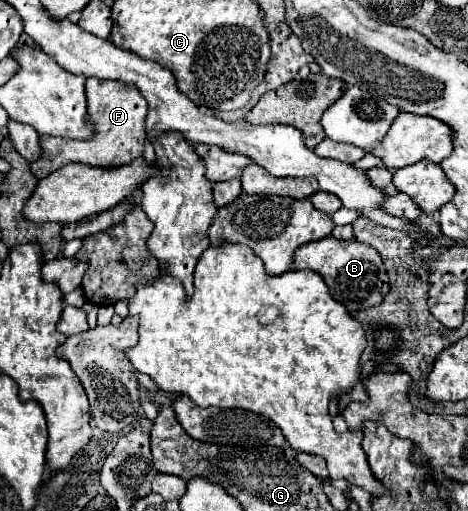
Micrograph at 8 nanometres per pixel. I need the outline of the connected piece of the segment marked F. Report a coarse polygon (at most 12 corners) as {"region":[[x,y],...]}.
{"region":[[86,81],[83,141],[40,135],[42,179],[68,163],[110,169],[142,155],[148,105],[134,87]]}

